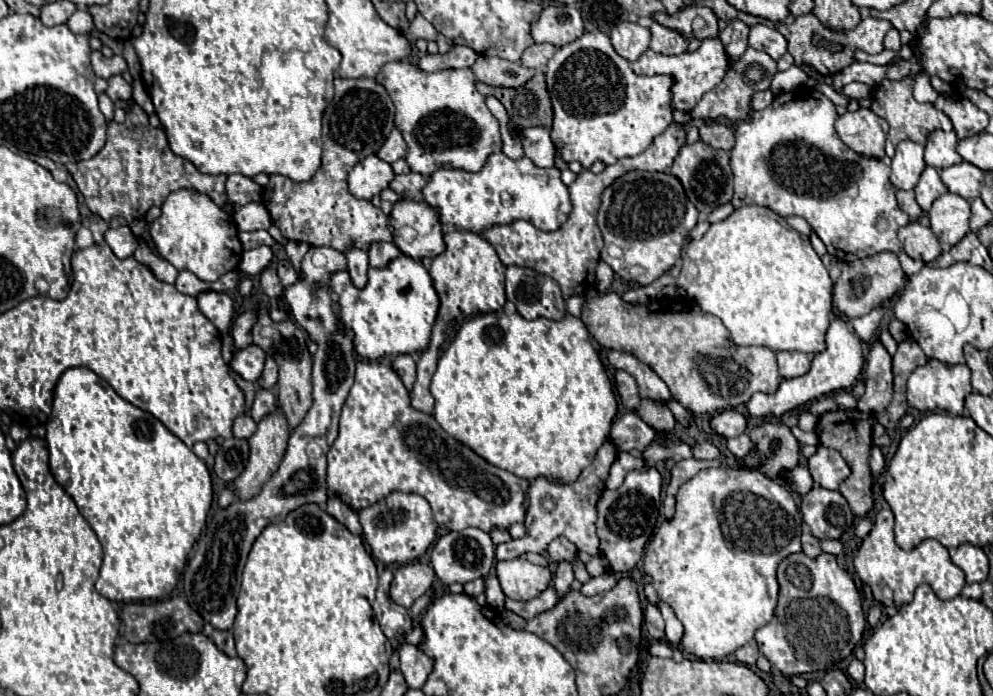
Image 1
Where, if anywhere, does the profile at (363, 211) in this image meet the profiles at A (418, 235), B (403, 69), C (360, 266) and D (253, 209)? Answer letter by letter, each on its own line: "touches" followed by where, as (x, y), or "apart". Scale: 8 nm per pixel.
A: touches (390, 229)
B: touches (389, 97)
C: touches (355, 247)
D: touches (267, 211)

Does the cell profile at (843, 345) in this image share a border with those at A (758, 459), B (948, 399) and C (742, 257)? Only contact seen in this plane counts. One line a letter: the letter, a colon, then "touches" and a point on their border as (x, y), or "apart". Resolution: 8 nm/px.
A: touches (769, 418)
B: apart
C: touches (825, 336)

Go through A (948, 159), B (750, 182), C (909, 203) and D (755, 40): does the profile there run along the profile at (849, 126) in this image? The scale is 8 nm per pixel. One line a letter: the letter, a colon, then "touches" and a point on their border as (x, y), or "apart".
A: apart
B: touches (849, 147)
C: apart
D: apart

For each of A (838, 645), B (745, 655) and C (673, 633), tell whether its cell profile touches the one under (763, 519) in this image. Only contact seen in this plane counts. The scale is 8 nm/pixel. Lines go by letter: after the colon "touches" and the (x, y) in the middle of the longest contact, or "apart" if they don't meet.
A: touches (774, 611)
B: touches (742, 645)
C: touches (677, 619)

